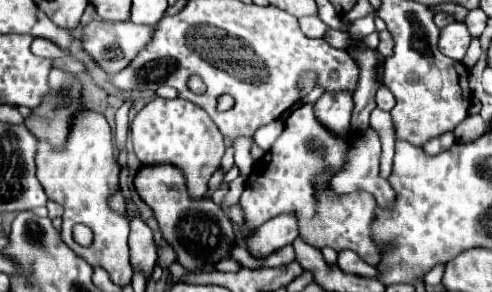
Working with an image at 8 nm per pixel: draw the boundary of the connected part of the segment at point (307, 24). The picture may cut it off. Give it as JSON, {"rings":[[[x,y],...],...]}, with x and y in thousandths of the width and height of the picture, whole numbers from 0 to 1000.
{"rings":[[[618,55],[606,62],[606,75],[610,75],[610,103],[630,130],[659,130],[659,116],[671,103],[646,55]]]}

